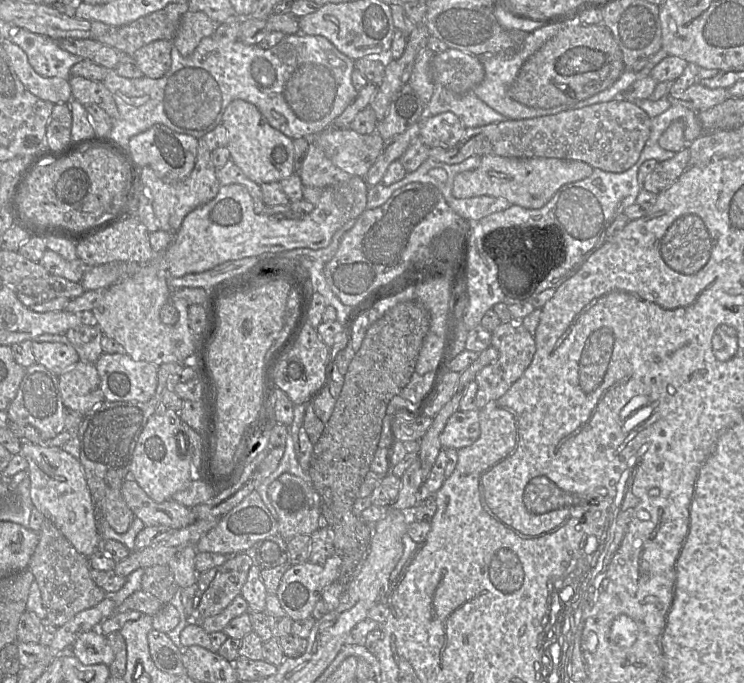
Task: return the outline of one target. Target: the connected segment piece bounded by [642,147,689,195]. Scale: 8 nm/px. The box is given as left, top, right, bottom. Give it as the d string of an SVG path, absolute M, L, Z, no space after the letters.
M684 147L674 157L658 162L653 172L645 179L642 188L655 193L672 185L688 168L689 149Z

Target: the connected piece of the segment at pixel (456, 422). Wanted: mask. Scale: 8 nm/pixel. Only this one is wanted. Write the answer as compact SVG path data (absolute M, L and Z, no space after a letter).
M458 410L448 419L440 435L440 443L443 449L460 449L473 444L479 436L479 410Z

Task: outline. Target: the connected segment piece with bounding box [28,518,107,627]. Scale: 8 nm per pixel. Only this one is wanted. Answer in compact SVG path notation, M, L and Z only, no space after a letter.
M44 519L37 534L38 544L28 563L29 570L39 586L46 619L61 627L77 613L96 606L107 593L91 579L89 557L80 554L49 519Z

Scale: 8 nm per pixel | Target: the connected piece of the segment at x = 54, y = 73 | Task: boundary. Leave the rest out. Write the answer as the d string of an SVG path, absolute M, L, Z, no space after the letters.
M12 27L10 39L24 50L32 68L43 77L68 80L71 67L83 59L62 49L51 37L24 28Z

